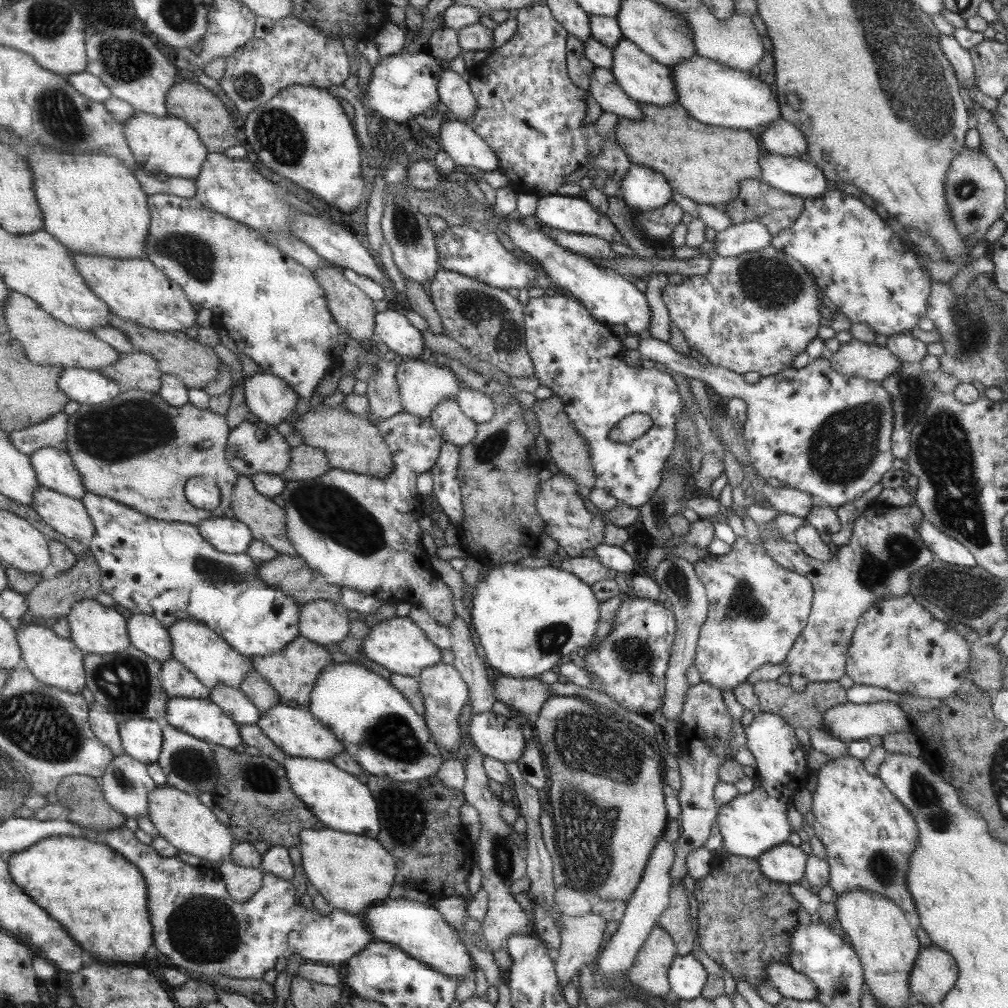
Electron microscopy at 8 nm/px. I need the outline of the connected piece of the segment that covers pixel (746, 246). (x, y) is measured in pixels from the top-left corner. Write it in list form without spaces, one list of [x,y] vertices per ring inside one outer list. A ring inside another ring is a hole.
[[[756,220],[727,226],[715,233],[713,250],[717,256],[731,257],[765,249],[770,245],[770,234],[763,223]]]

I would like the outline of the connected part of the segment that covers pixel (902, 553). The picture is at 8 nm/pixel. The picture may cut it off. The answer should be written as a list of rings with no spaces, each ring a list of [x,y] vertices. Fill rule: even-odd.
[[[870,504],[869,507],[852,524],[851,535],[847,545],[838,543],[837,552],[829,557],[827,562],[817,562],[814,558],[804,555],[800,546],[794,542],[762,542],[766,552],[771,555],[777,565],[812,582],[812,604],[808,622],[800,632],[799,638],[793,644],[792,650],[785,658],[785,673],[798,674],[807,682],[831,682],[845,675],[847,670],[847,655],[849,644],[852,643],[853,631],[860,622],[862,615],[876,602],[897,598],[909,594],[911,577],[919,569],[928,567],[933,556],[932,550],[921,541],[917,528],[920,527],[923,514],[917,506],[911,504],[902,508],[894,505]]]

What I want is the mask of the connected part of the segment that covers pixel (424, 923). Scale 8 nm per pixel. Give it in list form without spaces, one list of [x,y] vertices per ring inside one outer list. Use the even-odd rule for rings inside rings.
[[[389,899],[372,904],[360,915],[372,933],[372,941],[385,941],[396,945],[410,957],[424,961],[437,972],[455,977],[459,983],[472,973],[472,958],[467,955],[465,947],[457,933],[441,918],[439,911],[426,903],[399,899]]]

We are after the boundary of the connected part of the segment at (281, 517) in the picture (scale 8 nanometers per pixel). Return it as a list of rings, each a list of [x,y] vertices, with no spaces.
[[[241,475],[234,486],[232,494],[233,504],[230,508],[236,519],[248,524],[253,532],[253,539],[261,540],[275,548],[279,553],[296,557],[297,549],[293,547],[293,542],[289,541],[289,520],[285,508],[279,508],[269,497],[263,496],[257,489],[252,479]]]

